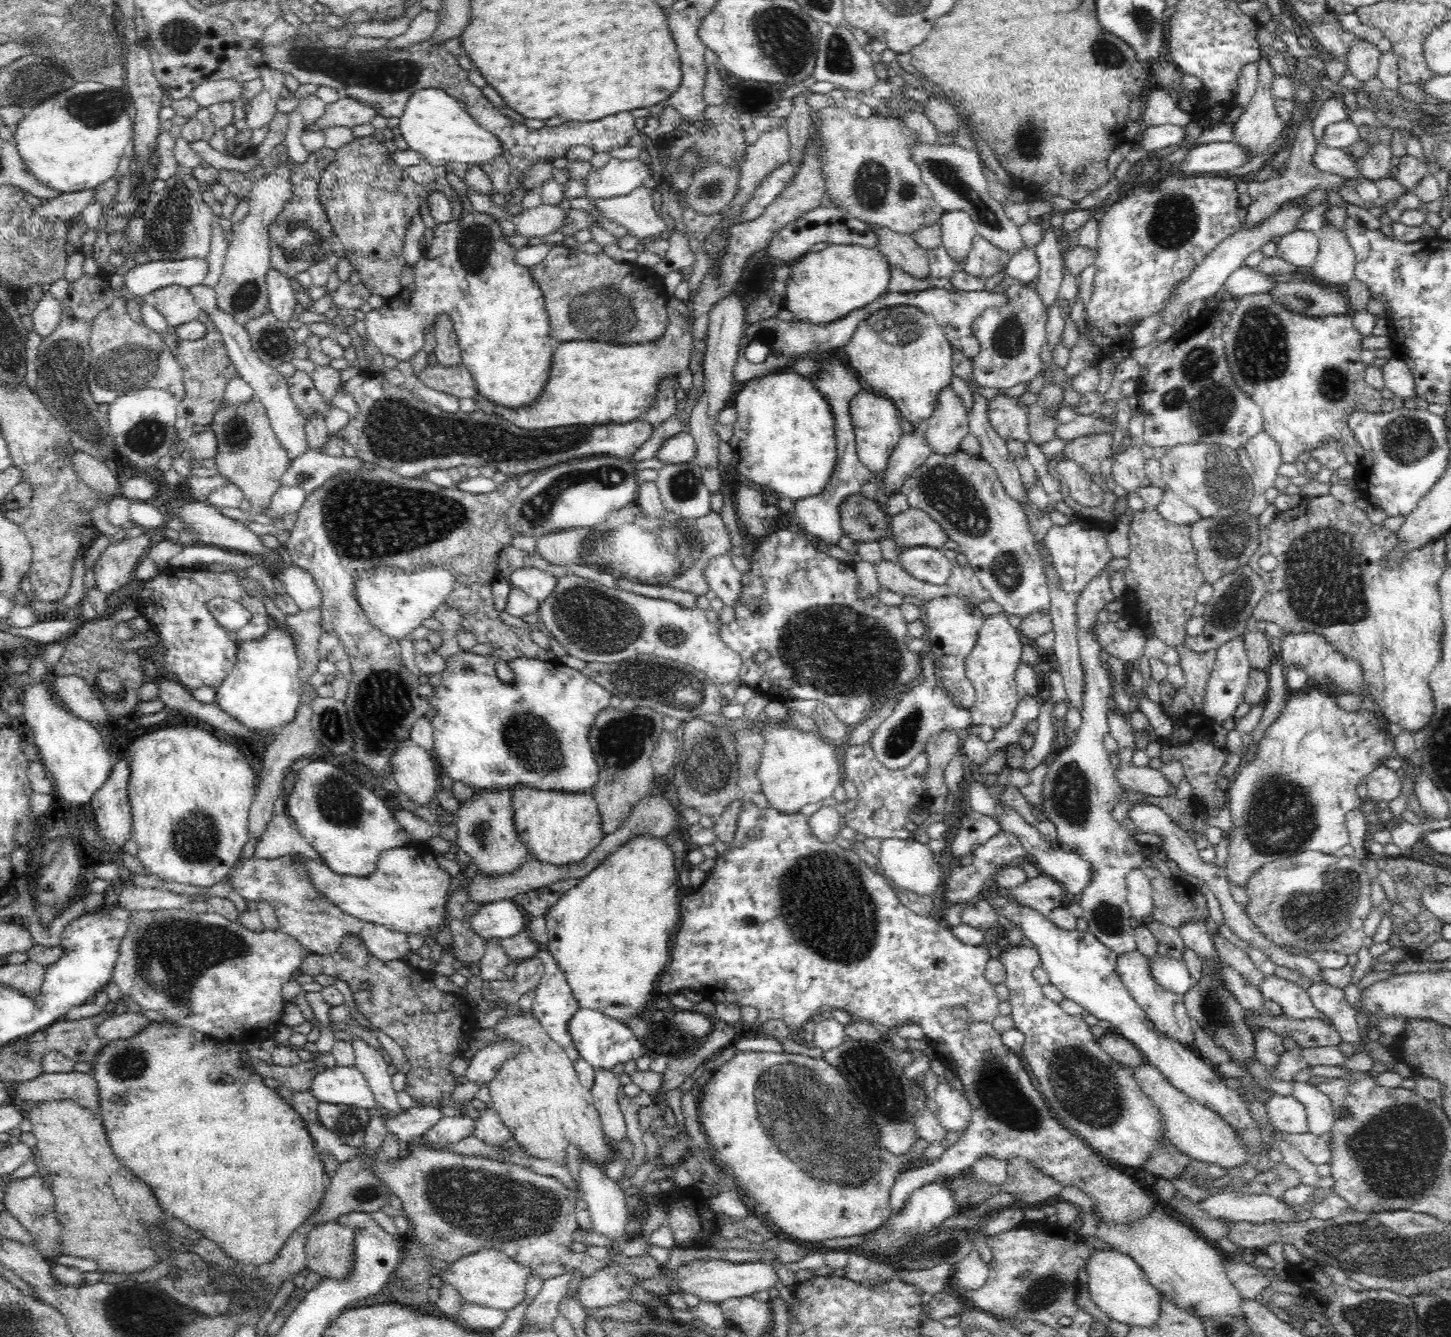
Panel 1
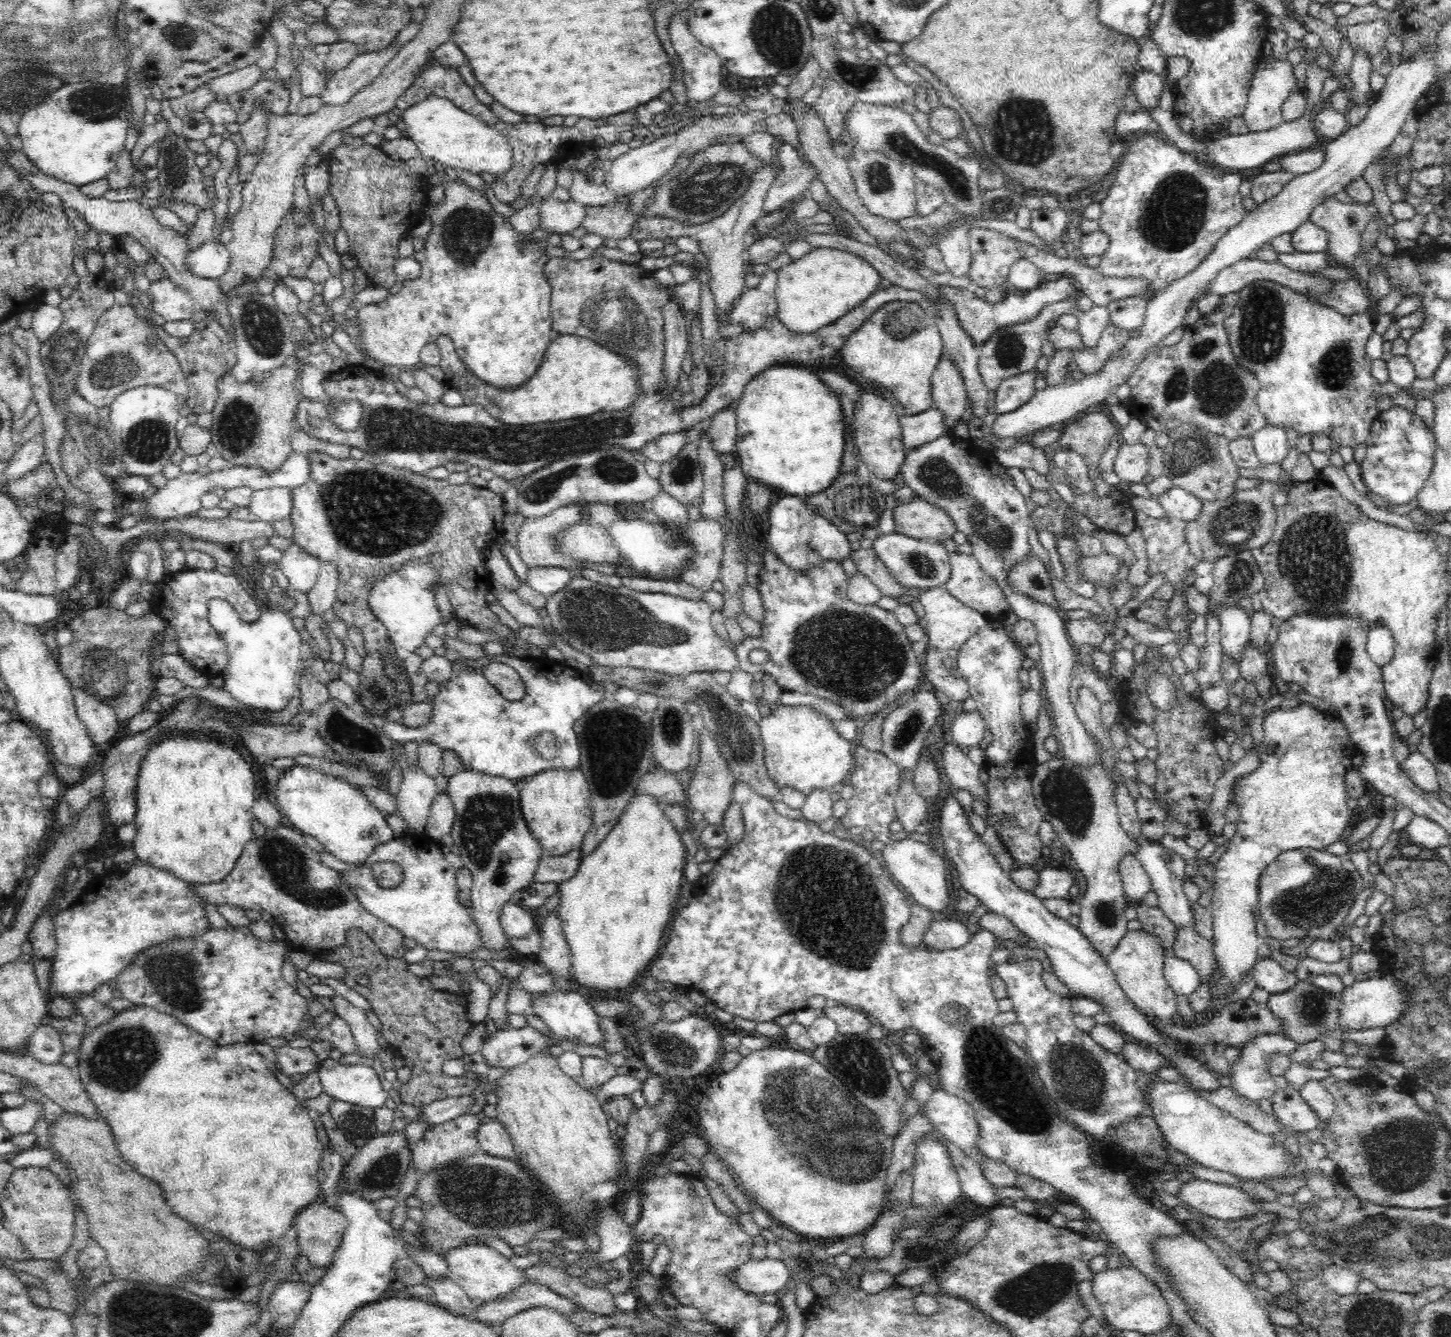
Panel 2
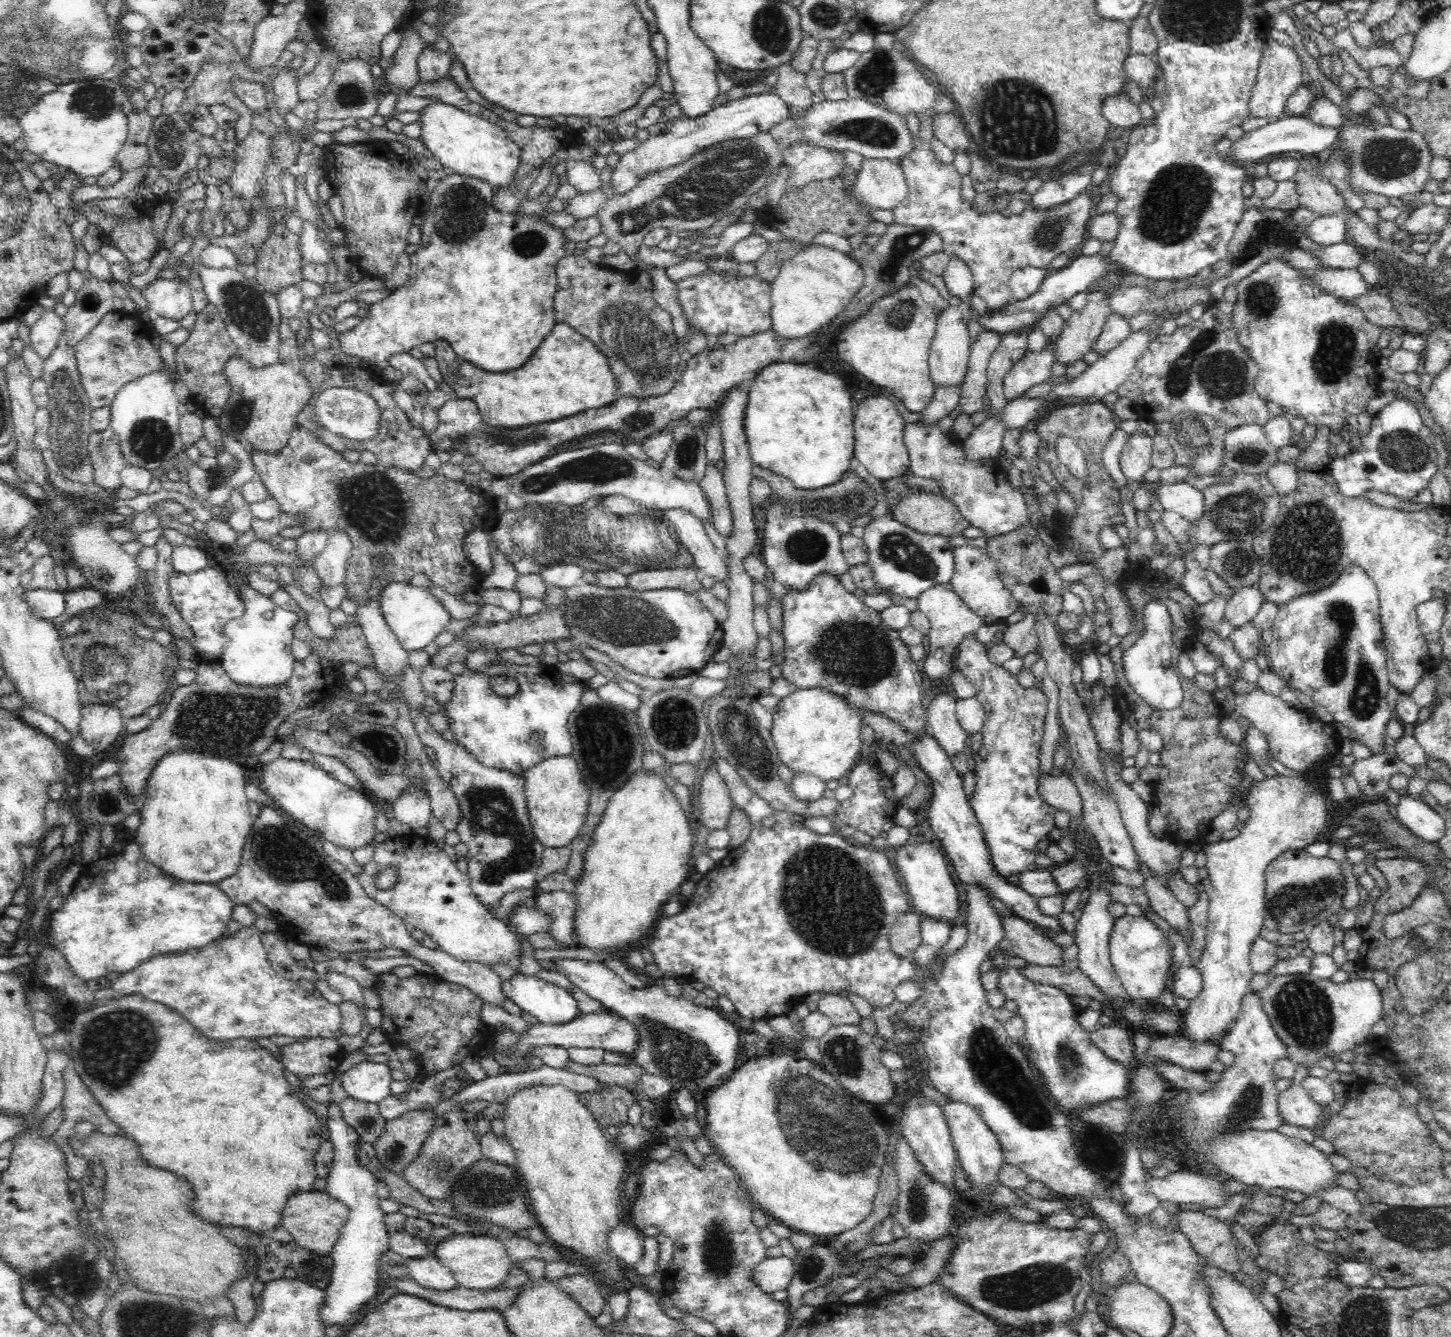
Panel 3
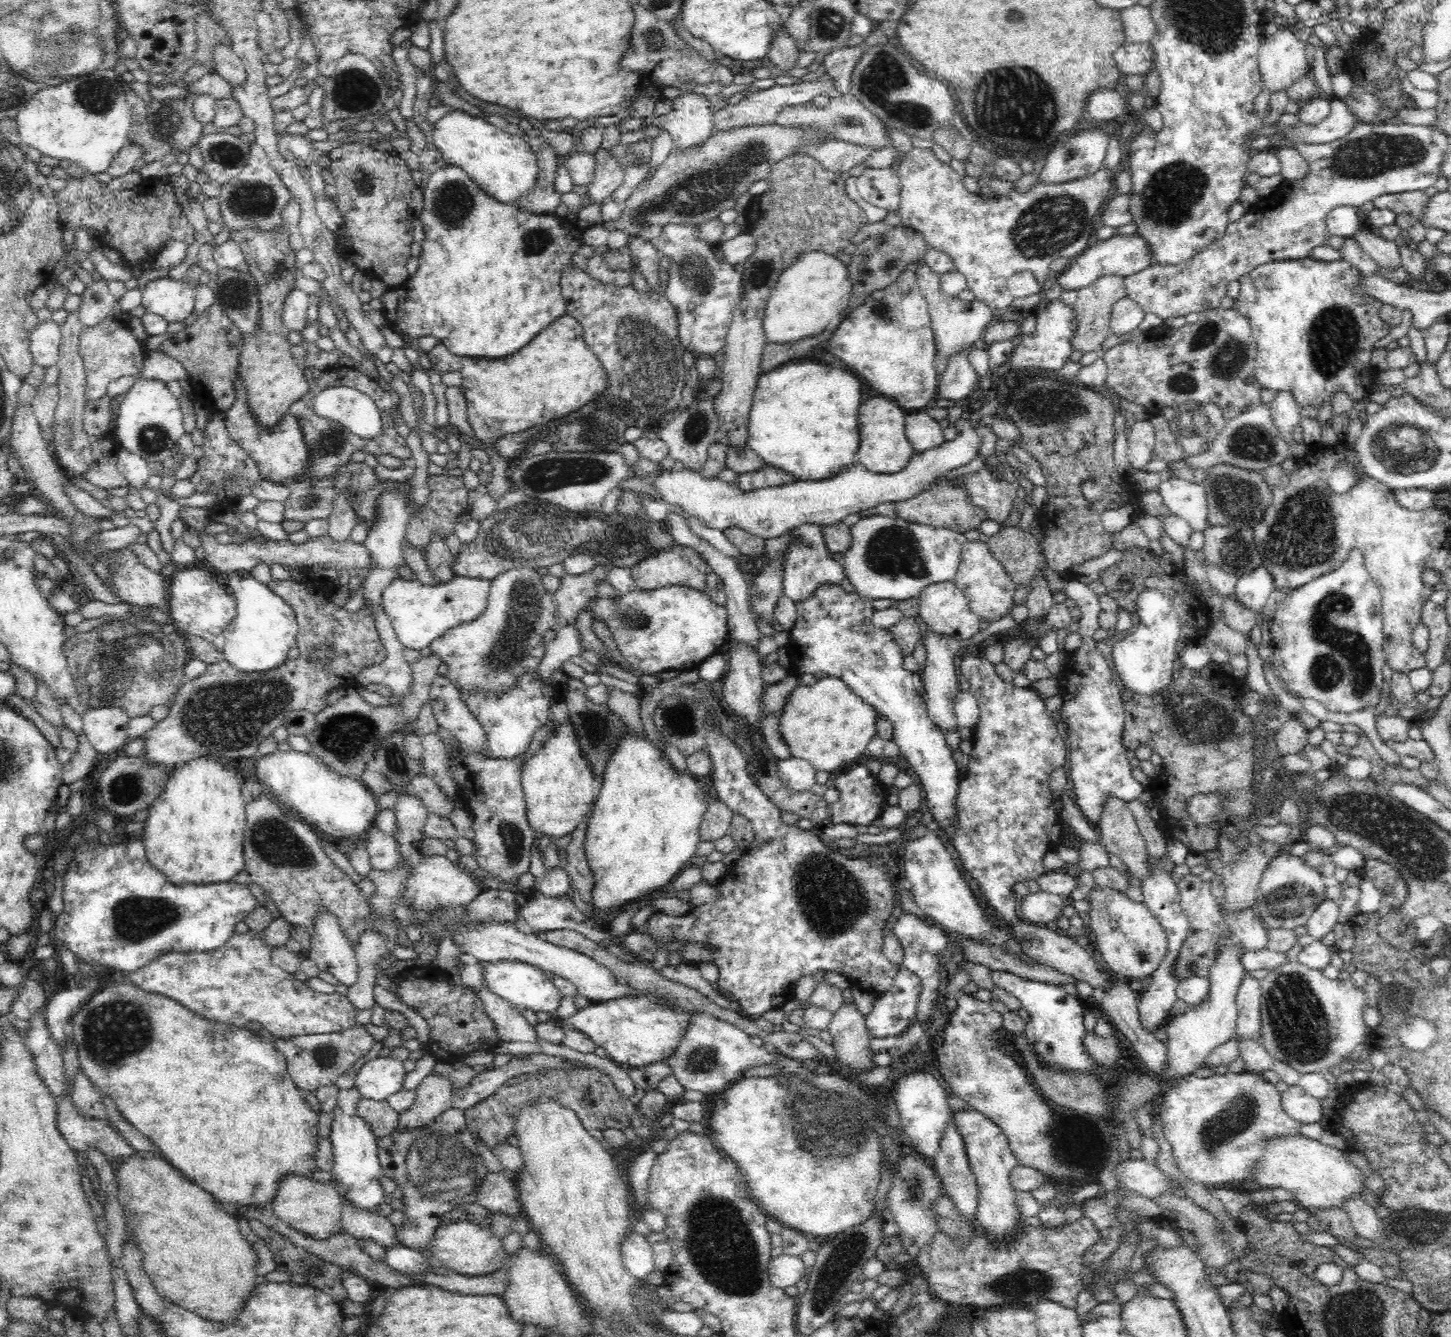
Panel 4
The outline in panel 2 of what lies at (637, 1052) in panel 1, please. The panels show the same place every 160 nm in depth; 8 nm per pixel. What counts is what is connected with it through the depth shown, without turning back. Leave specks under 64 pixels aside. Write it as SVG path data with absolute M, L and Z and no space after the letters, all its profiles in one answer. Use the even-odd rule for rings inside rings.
M576 990L574 992L560 992L560 994L540 993L535 997L529 1012L542 1019L556 1037L568 1037L582 1045L589 1044L603 1048L604 1034L602 1029L598 1027L599 1016L585 1000L583 993Z

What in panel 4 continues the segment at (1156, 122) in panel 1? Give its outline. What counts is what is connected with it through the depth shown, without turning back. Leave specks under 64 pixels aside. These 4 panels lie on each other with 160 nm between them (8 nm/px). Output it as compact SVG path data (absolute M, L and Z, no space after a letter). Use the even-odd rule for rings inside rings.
M1125 43L1114 52L1113 60L1121 73L1146 75L1153 65L1154 56L1149 44Z

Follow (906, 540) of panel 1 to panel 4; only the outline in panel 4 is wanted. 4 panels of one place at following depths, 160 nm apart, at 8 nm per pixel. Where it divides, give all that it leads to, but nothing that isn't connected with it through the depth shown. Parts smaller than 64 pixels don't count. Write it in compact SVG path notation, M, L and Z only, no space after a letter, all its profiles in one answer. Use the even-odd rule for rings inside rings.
M963 477L951 480L934 480L924 492L918 496L894 504L897 517L914 524L930 525L936 528L948 528L949 530L965 533L969 530L979 529L982 522L989 520L986 510L970 505Z

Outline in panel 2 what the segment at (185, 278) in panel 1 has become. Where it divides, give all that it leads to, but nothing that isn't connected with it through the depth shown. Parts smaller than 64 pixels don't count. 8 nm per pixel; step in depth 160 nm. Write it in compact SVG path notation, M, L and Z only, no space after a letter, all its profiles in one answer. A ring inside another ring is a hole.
M206 240L199 248L189 251L186 265L192 274L217 280L230 267L231 254L220 241Z

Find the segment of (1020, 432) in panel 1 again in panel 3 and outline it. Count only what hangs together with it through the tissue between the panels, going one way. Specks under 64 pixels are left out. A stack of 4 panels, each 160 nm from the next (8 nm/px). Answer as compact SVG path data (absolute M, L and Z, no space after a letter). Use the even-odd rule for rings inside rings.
M1058 335L1048 339L1046 348L1039 352L1026 351L1025 355L1013 364L1003 382L1004 396L1008 401L1022 396L1032 386L1050 378L1052 364L1056 362L1054 346L1056 346L1058 339Z

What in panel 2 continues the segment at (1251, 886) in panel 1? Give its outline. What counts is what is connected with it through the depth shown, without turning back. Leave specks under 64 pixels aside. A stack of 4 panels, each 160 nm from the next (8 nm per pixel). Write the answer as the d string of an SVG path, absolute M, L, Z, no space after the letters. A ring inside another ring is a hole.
M1297 848L1294 850L1289 850L1286 852L1283 852L1282 854L1279 854L1276 857L1276 860L1274 860L1273 863L1270 863L1264 872L1260 875L1260 880L1258 880L1258 900L1259 900L1259 918L1263 920L1264 926L1266 927L1268 931L1268 935L1271 938L1278 939L1280 942L1283 942L1288 939L1296 938L1302 941L1306 937L1314 937L1315 940L1328 940L1329 942L1336 942L1339 944L1340 951L1342 952L1342 959L1349 958L1352 953L1353 943L1352 940L1349 937L1349 932L1351 929L1351 926L1348 927L1348 932L1343 934L1338 932L1338 928L1342 927L1342 921L1346 917L1346 915L1349 913L1349 909L1352 906L1356 896L1362 892L1364 889L1364 881L1362 880L1362 876L1358 871L1356 870L1356 867L1354 867L1354 864L1352 861L1350 861L1350 858L1345 855L1334 855L1327 853L1325 850L1316 850L1314 848Z

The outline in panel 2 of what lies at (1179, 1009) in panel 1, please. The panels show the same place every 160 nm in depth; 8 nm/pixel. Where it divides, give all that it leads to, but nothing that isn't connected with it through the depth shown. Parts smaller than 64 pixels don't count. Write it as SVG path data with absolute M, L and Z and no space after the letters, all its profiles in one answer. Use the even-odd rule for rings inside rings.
M1146 929L1128 930L1114 952L1107 957L1107 964L1116 976L1124 995L1130 999L1130 1003L1146 1014L1148 1019L1154 1018L1163 1024L1178 1024L1182 1020L1177 1012L1177 995L1170 989L1163 974L1164 951L1159 939Z

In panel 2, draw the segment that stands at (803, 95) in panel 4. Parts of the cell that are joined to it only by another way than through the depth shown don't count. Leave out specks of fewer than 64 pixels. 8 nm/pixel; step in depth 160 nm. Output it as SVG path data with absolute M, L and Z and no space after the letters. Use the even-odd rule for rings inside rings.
M736 110L734 114L728 113L718 116L718 118L713 115L704 116L696 122L684 125L679 131L667 136L660 136L649 144L639 144L638 147L631 148L628 152L617 157L610 162L610 168L606 169L604 185L614 194L620 196L644 190L646 186L664 178L680 156L684 156L684 154L695 155L702 148L708 148L708 146L718 143L718 138L722 138L722 136L748 136L752 132L765 132L764 128L766 128L769 118L771 117L767 117L760 110L748 110L748 112Z

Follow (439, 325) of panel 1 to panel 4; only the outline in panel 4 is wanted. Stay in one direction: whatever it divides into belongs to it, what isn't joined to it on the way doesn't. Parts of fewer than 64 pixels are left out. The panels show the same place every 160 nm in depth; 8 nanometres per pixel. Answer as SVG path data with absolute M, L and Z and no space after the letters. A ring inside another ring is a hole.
M568 314L560 316L554 324L539 332L525 347L520 347L518 352L502 359L456 356L440 341L428 356L431 368L439 375L452 370L460 372L462 391L467 404L466 420L474 430L474 436L489 447L502 436L516 434L538 425L552 425L557 420L573 415L574 411L586 403L598 402L598 398L609 395L609 384L603 364L585 343L582 325Z

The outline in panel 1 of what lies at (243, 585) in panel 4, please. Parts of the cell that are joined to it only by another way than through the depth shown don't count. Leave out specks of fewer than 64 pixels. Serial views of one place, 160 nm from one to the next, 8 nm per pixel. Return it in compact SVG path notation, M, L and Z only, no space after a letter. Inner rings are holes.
M216 597L206 602L206 608L225 631L235 638L244 637L243 629L251 614L239 602ZM281 626L269 628L258 640L240 641L234 668L216 690L218 707L253 732L275 732L288 724L301 699L298 655L296 641Z

